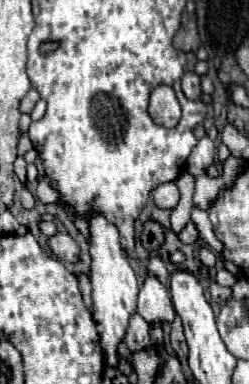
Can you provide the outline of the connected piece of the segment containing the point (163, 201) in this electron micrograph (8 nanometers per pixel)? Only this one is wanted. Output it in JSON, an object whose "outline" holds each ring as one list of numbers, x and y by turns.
{"outline":[[163,183,153,191,153,201,159,209,173,209,179,203,179,189,177,185,171,183]]}

